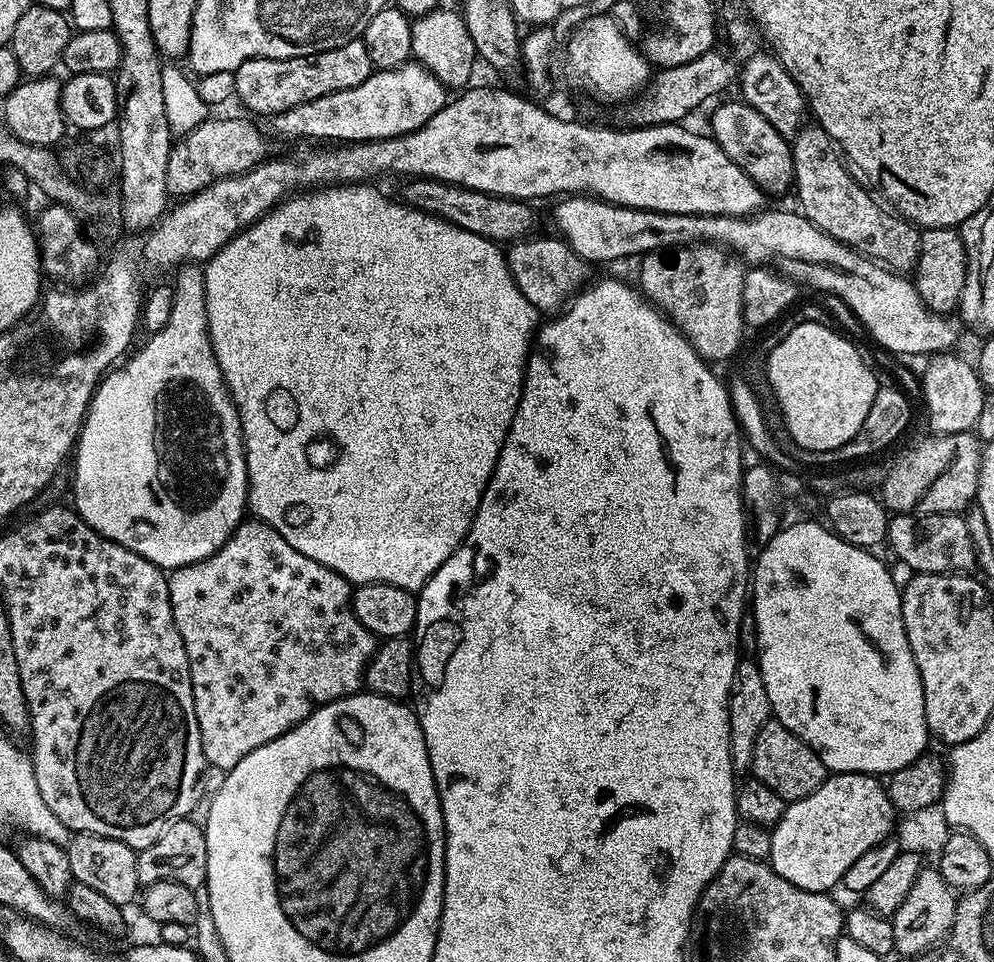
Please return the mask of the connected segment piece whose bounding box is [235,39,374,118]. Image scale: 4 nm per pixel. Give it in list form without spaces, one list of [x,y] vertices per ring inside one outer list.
[[[363,39],[346,42],[346,46],[338,46],[334,50],[322,50],[318,54],[298,58],[279,60],[259,56],[257,60],[244,60],[242,66],[236,68],[235,99],[241,100],[250,111],[271,118],[294,106],[302,106],[302,102],[314,102],[314,98],[322,98],[326,94],[350,90],[366,82],[373,71]]]

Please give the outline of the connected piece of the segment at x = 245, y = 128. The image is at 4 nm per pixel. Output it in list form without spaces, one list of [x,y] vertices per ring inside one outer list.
[[[232,116],[229,120],[207,118],[173,143],[166,166],[168,191],[173,197],[187,198],[219,180],[241,176],[269,159],[268,140],[256,124]]]

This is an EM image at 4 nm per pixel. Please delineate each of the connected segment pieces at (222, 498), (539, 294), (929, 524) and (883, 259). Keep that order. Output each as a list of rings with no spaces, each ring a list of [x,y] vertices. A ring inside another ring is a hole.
[[[189,262],[177,272],[180,273],[176,276],[176,284],[171,285],[174,294],[174,310],[170,314],[170,322],[166,322],[166,326],[162,326],[162,330],[151,333],[149,340],[152,341],[137,356],[127,357],[125,359],[126,364],[121,363],[118,367],[109,371],[93,392],[84,423],[81,424],[80,435],[78,435],[74,446],[72,456],[74,474],[72,480],[70,476],[70,496],[72,492],[74,500],[72,506],[78,516],[83,518],[100,536],[106,537],[107,540],[113,541],[115,544],[134,550],[134,554],[154,562],[159,568],[165,570],[175,570],[187,564],[196,564],[199,560],[210,558],[210,554],[217,552],[230,538],[230,534],[234,534],[234,530],[239,526],[241,520],[245,519],[246,509],[248,508],[248,471],[246,470],[240,411],[236,408],[232,395],[228,392],[224,375],[218,366],[212,343],[208,337],[204,269],[199,263]],[[128,376],[132,376],[132,413],[129,414],[128,421],[124,424],[124,428],[128,432],[120,432],[120,384],[126,383]],[[127,500],[132,503],[129,508],[124,505]]]
[[[555,235],[535,236],[521,238],[507,245],[508,269],[518,290],[526,294],[526,302],[530,302],[537,313],[556,314],[571,301],[577,289],[589,283],[590,265],[587,260],[574,254],[572,247],[563,238]]]
[[[955,512],[946,514],[930,514],[929,516],[917,516],[915,514],[896,514],[888,521],[887,547],[892,547],[892,552],[908,568],[913,568],[913,573],[921,572],[955,572],[968,574],[977,567],[974,543],[967,530],[967,522],[963,515]]]
[[[805,126],[790,143],[794,193],[796,192],[797,198],[800,199],[798,208],[804,217],[838,242],[861,252],[863,256],[869,256],[871,260],[891,268],[893,272],[911,273],[915,269],[917,258],[920,257],[921,229],[885,207],[853,175],[849,165],[842,159],[840,149],[832,141],[830,134],[826,134],[824,128]]]

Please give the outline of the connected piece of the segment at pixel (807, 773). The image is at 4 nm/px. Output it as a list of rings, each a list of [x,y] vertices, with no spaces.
[[[775,718],[768,720],[766,726],[758,730],[758,742],[754,742],[750,772],[755,779],[766,782],[766,786],[770,786],[770,790],[774,790],[774,794],[781,796],[786,802],[801,800],[814,794],[814,790],[818,790],[818,786],[822,786],[822,782],[830,775],[815,750],[802,742],[802,738],[786,730],[786,726],[782,726],[782,722]]]

